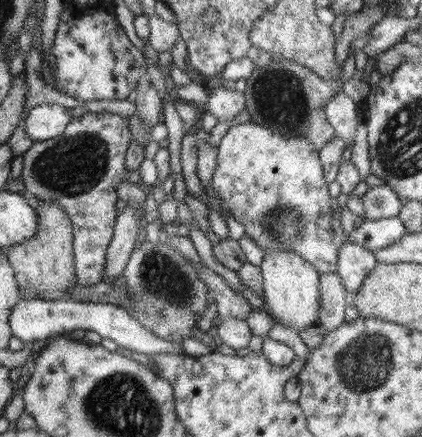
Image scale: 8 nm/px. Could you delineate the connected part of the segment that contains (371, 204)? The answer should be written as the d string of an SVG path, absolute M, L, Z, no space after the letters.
M378 181L371 182L370 189L361 199L364 203L364 219L398 216L403 207L401 197L386 183Z

